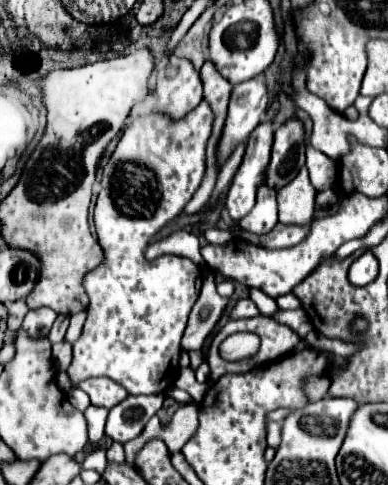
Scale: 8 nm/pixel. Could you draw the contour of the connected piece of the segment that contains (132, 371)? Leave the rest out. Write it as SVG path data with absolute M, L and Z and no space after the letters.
M207 101L179 121L149 113L125 127L117 149L103 165L95 229L105 249L105 261L85 277L91 303L67 369L73 387L89 377L109 377L131 395L153 395L177 381L179 343L189 311L199 297L201 273L189 259L174 255L147 261L143 249L157 229L183 211L199 187L211 123L213 113Z

